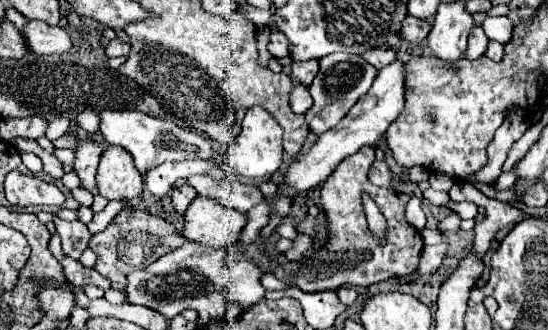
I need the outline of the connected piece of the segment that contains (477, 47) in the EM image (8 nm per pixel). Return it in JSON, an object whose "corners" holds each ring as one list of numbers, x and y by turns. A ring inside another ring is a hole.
{"corners":[[476,27,476,29,470,33,470,37,468,37,468,49,466,49,466,53,464,53,464,59,474,61,474,59,482,57,484,51,486,51,486,43,488,43,486,33,482,31,482,27]]}

